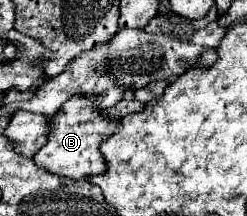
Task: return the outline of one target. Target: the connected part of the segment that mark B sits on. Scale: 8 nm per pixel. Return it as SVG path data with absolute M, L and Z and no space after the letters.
M70 97L70 101L60 107L60 111L52 117L46 145L34 155L40 167L70 179L90 179L106 171L106 161L98 147L106 137L110 137L110 133L116 133L120 121L104 117L102 109L96 107L98 103L100 97Z

